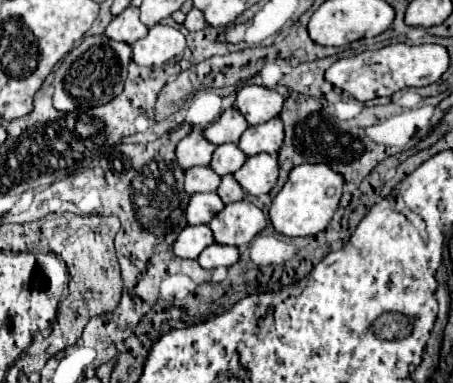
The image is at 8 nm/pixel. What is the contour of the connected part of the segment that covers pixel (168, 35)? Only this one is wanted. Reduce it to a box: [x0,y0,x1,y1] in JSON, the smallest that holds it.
[132,24,186,66]

